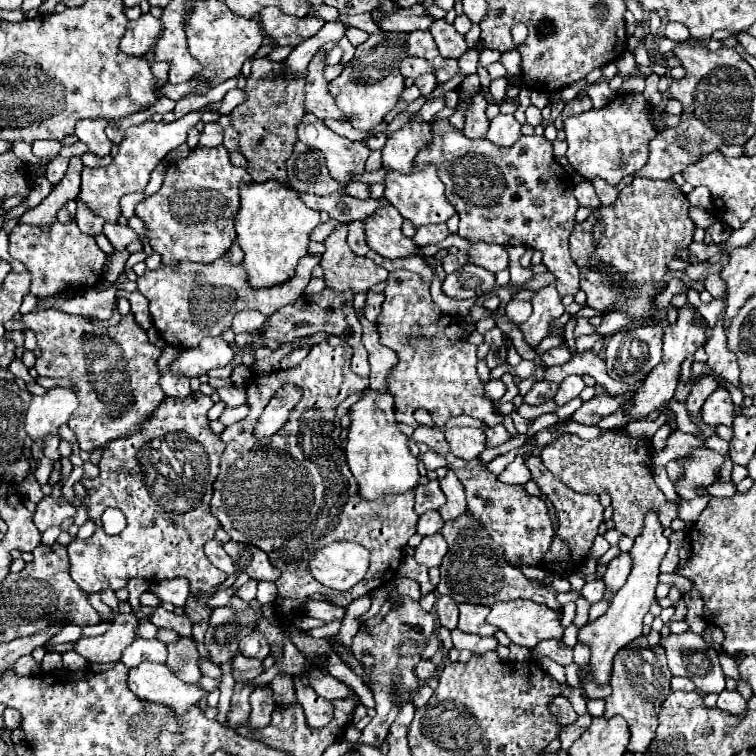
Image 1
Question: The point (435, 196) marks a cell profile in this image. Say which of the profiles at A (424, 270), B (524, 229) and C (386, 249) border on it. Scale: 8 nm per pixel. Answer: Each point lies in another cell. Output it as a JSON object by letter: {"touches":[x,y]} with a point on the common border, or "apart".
{"A":"apart","B":{"touches":[441,182]},"C":{"touches":[397,210]}}

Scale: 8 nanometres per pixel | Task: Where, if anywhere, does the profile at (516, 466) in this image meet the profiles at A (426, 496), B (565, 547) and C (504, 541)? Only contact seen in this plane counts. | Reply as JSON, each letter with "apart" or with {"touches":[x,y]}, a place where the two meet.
{"A":"apart","B":{"touches":[528,469]},"C":{"touches":[507,482]}}

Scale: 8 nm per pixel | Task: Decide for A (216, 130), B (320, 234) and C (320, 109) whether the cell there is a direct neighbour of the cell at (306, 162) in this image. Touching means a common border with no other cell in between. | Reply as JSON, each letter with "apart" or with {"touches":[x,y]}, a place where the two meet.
{"A":"apart","B":"apart","C":"apart"}

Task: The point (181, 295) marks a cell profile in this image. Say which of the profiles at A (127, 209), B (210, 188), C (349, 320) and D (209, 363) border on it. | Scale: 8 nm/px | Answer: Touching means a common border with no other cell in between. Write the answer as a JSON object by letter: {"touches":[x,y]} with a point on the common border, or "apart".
{"A":"apart","B":{"touches":[193,263]},"C":{"touches":[285,304]},"D":{"touches":[199,342]}}

